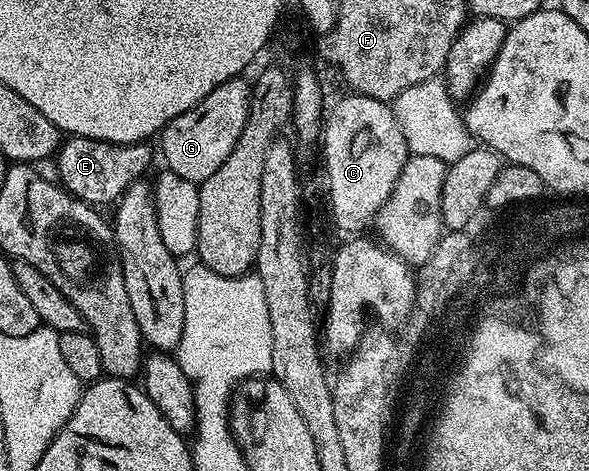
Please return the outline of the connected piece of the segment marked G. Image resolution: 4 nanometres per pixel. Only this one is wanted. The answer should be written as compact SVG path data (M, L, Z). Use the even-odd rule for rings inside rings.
M245 77L229 78L220 84L200 104L196 104L188 112L176 116L162 129L162 158L166 161L165 169L176 176L184 176L184 180L201 184L228 160L232 148L236 148L236 140L240 140L240 132L244 132L244 124L248 120L250 107L250 91L252 89Z

